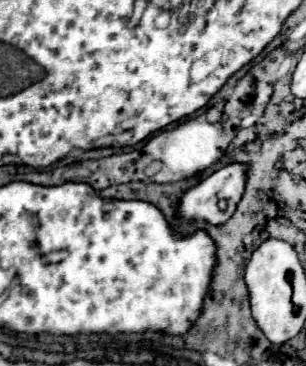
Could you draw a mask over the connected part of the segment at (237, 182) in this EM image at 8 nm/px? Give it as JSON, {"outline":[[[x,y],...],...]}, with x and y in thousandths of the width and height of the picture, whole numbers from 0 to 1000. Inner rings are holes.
{"outline":[[[752,445],[712,467],[699,467],[686,484],[673,484],[667,495],[654,495],[641,511],[614,516],[601,527],[601,538],[588,544],[588,571],[582,571],[582,593],[588,604],[614,604],[614,598],[660,598],[680,604],[693,615],[725,615],[732,604],[745,604],[758,593],[758,582],[771,577],[797,516],[804,516],[804,484],[810,484],[810,451],[804,445]],[[739,544],[745,566],[739,577],[725,577],[712,566],[712,549]]]}

